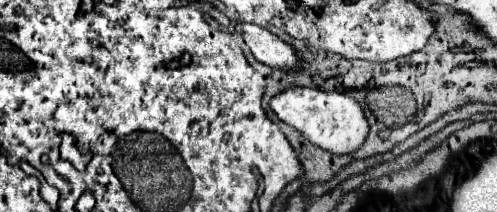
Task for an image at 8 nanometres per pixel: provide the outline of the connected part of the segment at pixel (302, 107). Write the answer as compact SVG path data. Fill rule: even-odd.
M292 86L282 90L280 94L272 96L270 108L276 112L276 116L300 130L310 142L316 146L336 152L336 154L348 154L354 152L366 138L368 134L368 122L364 118L362 106L352 100L346 94L340 92L324 92L318 88L302 88L302 86Z

